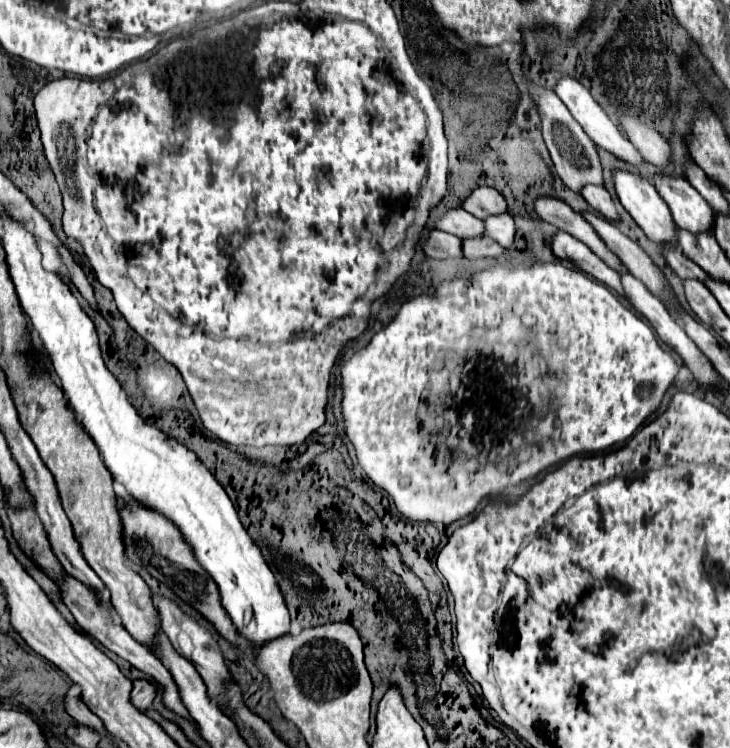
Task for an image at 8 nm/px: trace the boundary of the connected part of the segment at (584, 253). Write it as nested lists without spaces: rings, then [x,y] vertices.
[[[559,230],[555,236],[553,236],[553,254],[561,260],[571,260],[575,262],[585,274],[597,278],[599,282],[611,286],[613,290],[617,290],[619,294],[621,292],[621,280],[617,276],[617,272],[613,268],[609,268],[599,256],[595,256],[581,240],[577,240],[575,236]]]

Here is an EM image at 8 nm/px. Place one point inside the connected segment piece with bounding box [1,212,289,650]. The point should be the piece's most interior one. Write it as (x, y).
(160, 473)

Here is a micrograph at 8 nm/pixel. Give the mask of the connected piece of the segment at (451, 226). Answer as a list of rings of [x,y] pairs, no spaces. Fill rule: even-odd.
[[[463,208],[445,210],[445,214],[441,214],[435,220],[435,226],[443,232],[449,232],[449,234],[455,234],[461,238],[473,238],[473,236],[483,234],[483,222],[475,216],[471,216],[469,212],[465,212]]]

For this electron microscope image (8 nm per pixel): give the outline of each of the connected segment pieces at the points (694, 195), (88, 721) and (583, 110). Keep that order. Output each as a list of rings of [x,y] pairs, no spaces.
[[[657,172],[653,174],[653,184],[659,196],[667,202],[679,228],[685,228],[693,234],[711,230],[713,210],[685,178]]]
[[[67,698],[65,706],[67,706],[67,714],[69,714],[71,718],[75,718],[81,726],[93,728],[93,730],[97,730],[97,732],[105,732],[103,722],[101,722],[79,698]]]
[[[565,74],[565,76],[561,76],[561,78],[555,82],[555,92],[557,92],[557,96],[563,100],[563,104],[569,108],[569,112],[573,114],[573,118],[581,124],[581,128],[585,130],[585,134],[587,134],[597,146],[601,146],[601,148],[613,152],[617,158],[629,162],[631,166],[637,166],[637,164],[643,162],[643,158],[641,158],[641,154],[635,150],[635,146],[633,146],[633,144],[621,134],[621,130],[609,120],[609,116],[603,112],[603,108],[595,102],[595,98],[591,96],[591,92],[589,92],[579,80],[575,80],[573,76],[567,76],[567,74]]]

